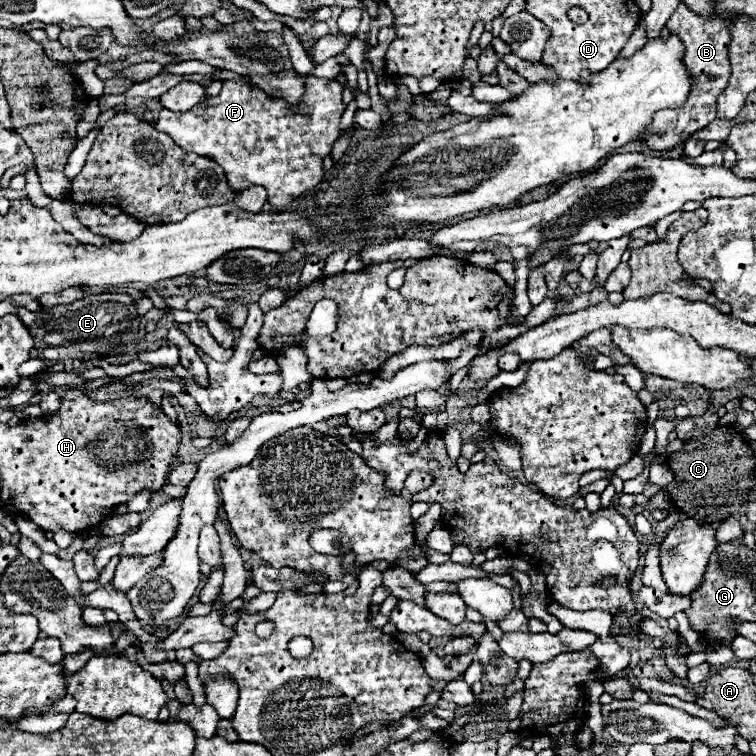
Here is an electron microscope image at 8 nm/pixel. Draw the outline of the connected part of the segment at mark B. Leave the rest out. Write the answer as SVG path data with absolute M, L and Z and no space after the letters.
M682 3L668 19L668 31L684 43L684 65L688 71L688 77L692 81L692 91L684 105L674 109L656 111L652 123L644 127L640 133L640 139L652 149L652 151L672 151L676 145L690 139L698 129L704 129L712 119L716 119L716 99L720 91L724 91L728 77L730 77L730 57L728 57L728 45L730 45L730 29L726 27L726 21L722 19L704 19L692 11L688 11Z

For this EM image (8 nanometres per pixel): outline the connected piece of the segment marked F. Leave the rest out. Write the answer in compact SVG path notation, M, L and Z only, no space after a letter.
M308 77L304 103L312 107L312 115L290 113L284 99L268 99L244 81L224 81L222 85L214 103L202 101L184 113L162 109L156 129L168 133L182 149L214 159L226 171L234 193L250 185L262 185L274 209L284 209L290 201L314 189L324 177L322 161L340 137L338 125L344 113L342 85L338 81Z

